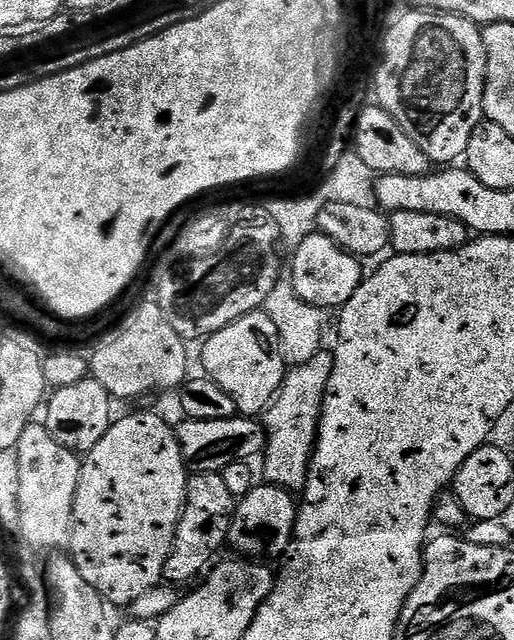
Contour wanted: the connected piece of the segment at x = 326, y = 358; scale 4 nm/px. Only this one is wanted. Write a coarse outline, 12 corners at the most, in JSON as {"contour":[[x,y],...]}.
{"contour":[[334,355],[286,369],[261,416],[266,483],[301,490]]}

